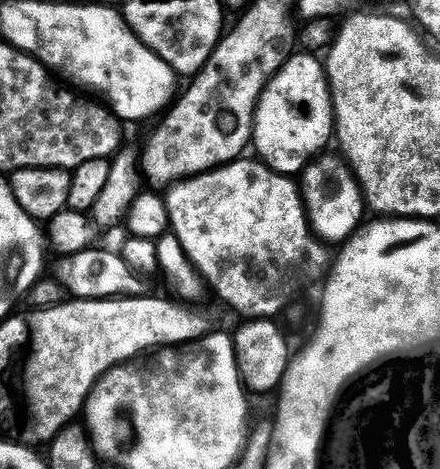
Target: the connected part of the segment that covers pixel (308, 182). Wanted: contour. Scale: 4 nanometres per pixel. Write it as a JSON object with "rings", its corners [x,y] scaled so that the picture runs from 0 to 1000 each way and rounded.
{"rings":[[[725,330],[686,362],[682,371],[682,409],[686,431],[695,435],[695,461],[705,465],[705,486],[734,516],[768,514],[784,518],[825,478],[823,446],[827,422],[823,403],[793,352],[775,333],[741,335]]]}

